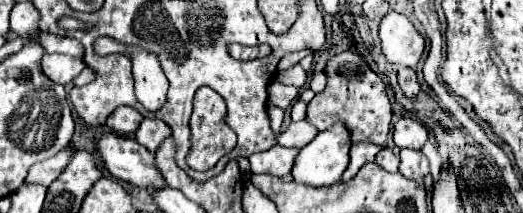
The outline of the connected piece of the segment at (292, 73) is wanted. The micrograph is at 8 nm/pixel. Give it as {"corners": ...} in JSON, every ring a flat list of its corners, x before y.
{"corners":[[295,65,295,67,287,69,287,71,279,71,279,73,275,75,275,79,281,81,281,83,285,83,285,85,295,85,295,87,303,89,309,77,307,77,307,71,305,71,301,65]]}

